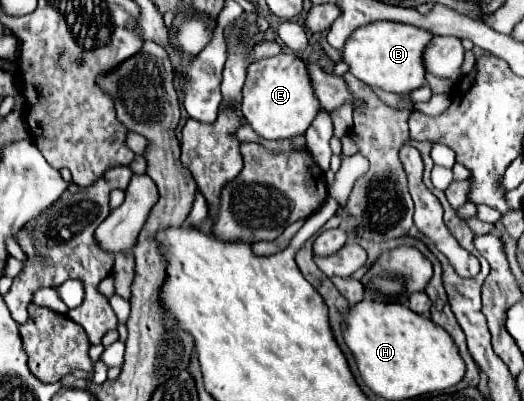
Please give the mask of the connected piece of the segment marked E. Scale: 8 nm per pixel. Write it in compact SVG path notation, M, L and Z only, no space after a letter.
M282 52L278 56L252 62L246 70L246 84L242 94L242 116L254 128L254 132L266 140L294 138L304 134L316 114L322 110L304 60L292 52Z

